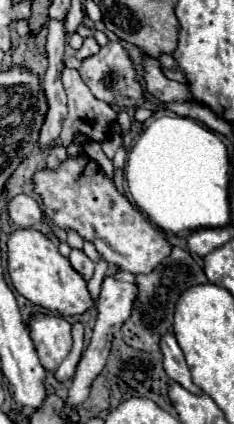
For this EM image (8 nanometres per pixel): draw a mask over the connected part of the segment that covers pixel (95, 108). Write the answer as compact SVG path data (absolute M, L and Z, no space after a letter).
M64 68L62 82L68 96L68 116L60 132L60 144L68 148L78 134L84 134L88 140L102 144L112 132L112 124L116 122L118 112L92 96L78 70Z

